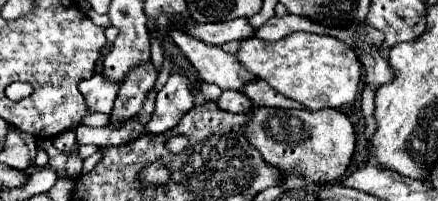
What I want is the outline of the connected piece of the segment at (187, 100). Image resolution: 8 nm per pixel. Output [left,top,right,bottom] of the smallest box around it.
[145,74,193,134]

